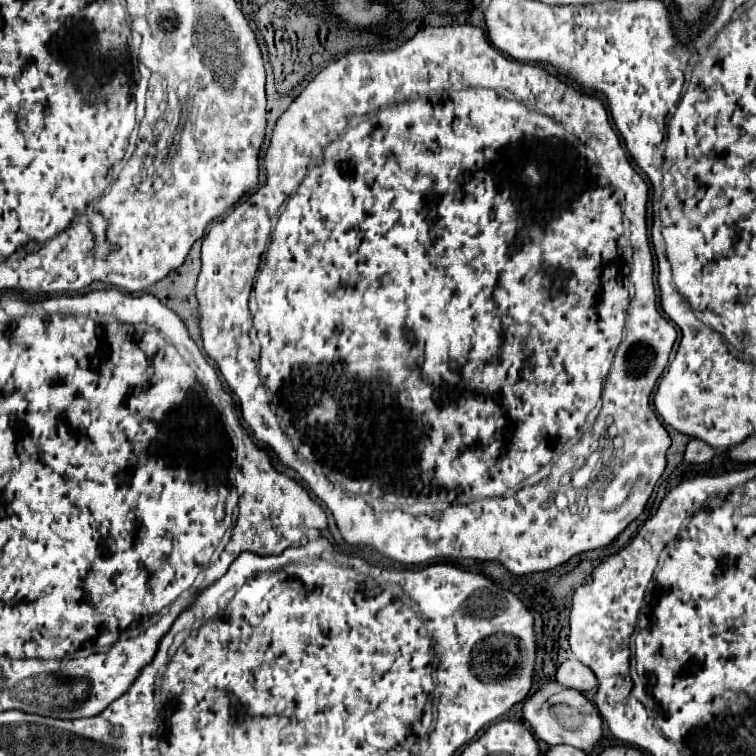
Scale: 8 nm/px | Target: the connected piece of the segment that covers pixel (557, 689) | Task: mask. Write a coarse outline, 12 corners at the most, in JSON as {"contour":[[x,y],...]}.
{"contour":[[543,684],[523,716],[549,746],[585,752],[603,738],[597,708],[577,690]]}

